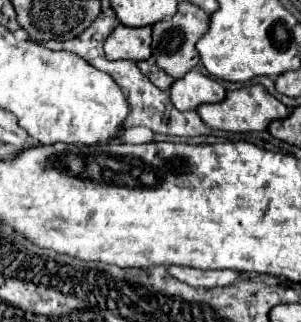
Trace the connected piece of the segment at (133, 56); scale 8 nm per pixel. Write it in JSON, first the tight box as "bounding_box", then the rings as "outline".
{"bounding_box":[104,26,152,60],"outline":[[[118,26],[108,40],[104,42],[104,52],[106,58],[110,60],[148,60],[152,56],[152,28],[128,28],[128,26]]]}

